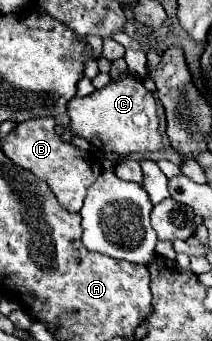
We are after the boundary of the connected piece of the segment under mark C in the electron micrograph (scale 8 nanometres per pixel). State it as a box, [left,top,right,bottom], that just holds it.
[68,72,160,154]

